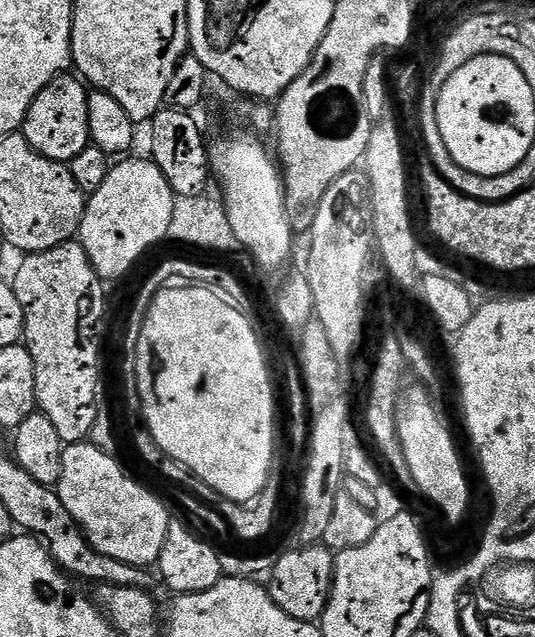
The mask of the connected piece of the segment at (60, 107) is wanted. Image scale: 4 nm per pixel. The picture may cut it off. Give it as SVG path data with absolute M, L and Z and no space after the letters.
M65 73L57 75L34 97L30 109L24 118L22 134L26 141L38 153L42 153L47 159L53 159L59 163L71 163L82 149L90 146L88 138L88 97L89 88L79 78Z

